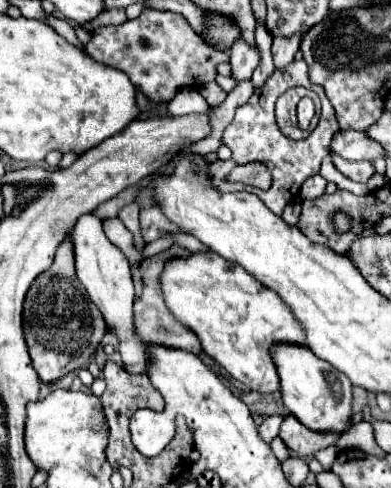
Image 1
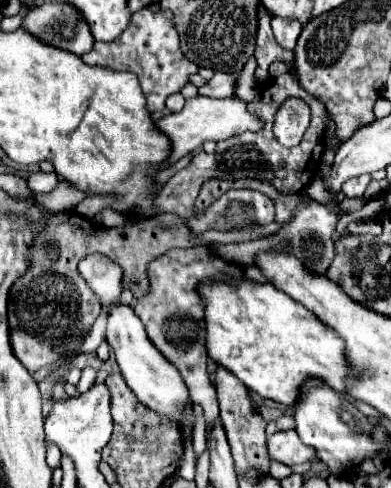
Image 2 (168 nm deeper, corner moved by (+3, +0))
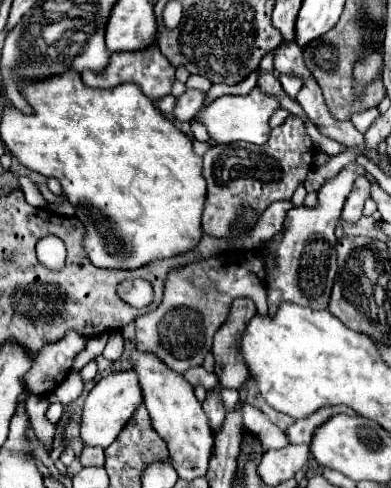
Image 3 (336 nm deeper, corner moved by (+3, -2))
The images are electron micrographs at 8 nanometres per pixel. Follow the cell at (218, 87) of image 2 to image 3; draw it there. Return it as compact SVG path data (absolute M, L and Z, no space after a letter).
M186 89L186 93L178 99L178 105L174 109L174 117L180 121L190 121L198 109L202 107L202 101L206 99L206 93L200 89Z

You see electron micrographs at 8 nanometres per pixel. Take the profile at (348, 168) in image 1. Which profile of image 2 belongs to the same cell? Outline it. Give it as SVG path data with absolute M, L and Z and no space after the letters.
M360 175L356 179L348 179L348 183L344 183L344 187L342 187L342 193L346 197L362 197L368 183L370 183L370 175Z

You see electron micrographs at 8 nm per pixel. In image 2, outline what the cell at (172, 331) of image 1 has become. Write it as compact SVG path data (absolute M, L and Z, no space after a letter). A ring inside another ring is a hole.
M194 247L188 251L168 251L160 259L150 263L150 293L136 303L136 315L146 327L150 341L156 349L180 371L184 377L190 399L204 407L206 423L218 417L218 399L216 389L210 383L206 361L206 323L204 323L204 301L200 299L198 305L198 285L206 281L222 281L228 273L228 279L240 279L242 269L234 263L226 263L220 255L210 251L208 247ZM202 307L202 309L200 309Z

